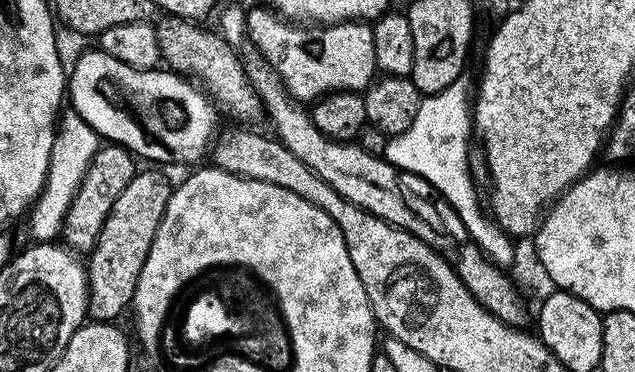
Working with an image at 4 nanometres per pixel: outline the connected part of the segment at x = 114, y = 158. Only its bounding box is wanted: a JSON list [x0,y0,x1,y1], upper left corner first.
[62,143,137,255]

